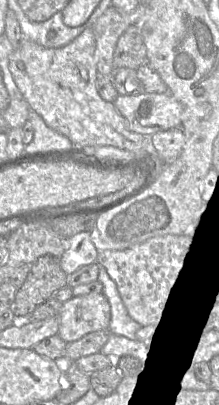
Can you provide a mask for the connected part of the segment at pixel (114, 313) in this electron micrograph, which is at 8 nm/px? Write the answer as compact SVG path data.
M99 265L98 281L101 282L103 294L110 304L110 324L108 330L110 333L135 340L137 330L140 328L141 324L136 322L128 314L116 283L102 265Z

